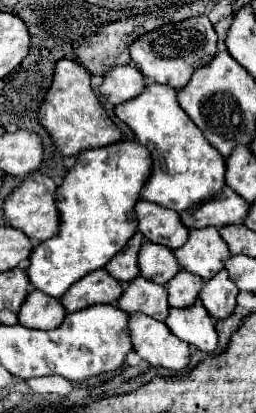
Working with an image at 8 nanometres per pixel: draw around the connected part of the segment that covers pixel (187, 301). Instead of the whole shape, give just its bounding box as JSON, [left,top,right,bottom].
[168,269,204,307]

